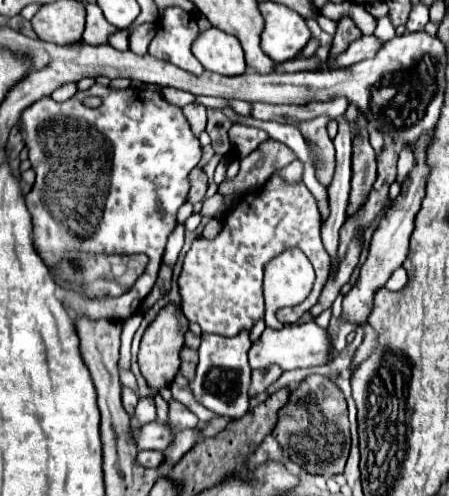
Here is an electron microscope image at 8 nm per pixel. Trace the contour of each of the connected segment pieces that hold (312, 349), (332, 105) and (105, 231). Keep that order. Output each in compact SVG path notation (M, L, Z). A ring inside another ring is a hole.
M316 322L292 324L292 326L284 326L280 330L266 328L248 352L248 361L252 370L266 370L274 364L280 366L282 370L310 368L310 366L328 364L332 358L334 358L334 350L332 350L328 332L324 328L320 328Z
M334 98L330 102L314 102L314 104L306 104L306 106L274 106L274 104L264 104L264 102L252 102L252 110L250 116L258 118L258 120L278 120L278 122L292 122L298 124L304 138L312 138L312 142L316 142L316 150L320 150L320 158L324 158L324 162L328 162L328 166L324 166L324 170L320 170L318 182L324 186L330 186L332 182L332 174L334 174L334 146L332 140L326 134L326 124L332 118L338 118L346 112L348 108L348 100L346 98Z
M94 84L90 90L86 92L78 92L74 94L70 100L58 104L54 102L50 96L40 100L40 102L34 102L28 110L24 110L24 114L20 116L20 132L22 132L22 138L30 150L30 162L32 162L32 168L36 170L36 182L34 182L34 188L30 194L26 194L26 202L28 202L28 210L34 218L34 246L38 250L38 256L46 262L48 268L58 268L60 260L64 258L66 252L86 252L86 254L146 254L150 258L148 262L148 270L136 280L136 284L132 286L132 290L128 290L126 294L122 296L116 296L116 298L88 298L72 288L62 288L64 294L62 294L62 304L64 308L76 316L76 318L90 318L90 320L112 320L112 322L126 322L130 316L134 316L140 308L140 304L144 302L144 298L150 294L154 282L156 282L156 276L158 276L158 268L162 264L162 256L164 256L164 248L166 248L166 242L168 242L168 236L174 232L176 228L176 212L178 208L186 202L186 194L188 194L188 174L190 170L200 162L200 142L198 138L192 134L182 110L178 106L172 106L168 104L162 94L158 92L150 92L150 90L144 90L144 88L126 88L126 90L112 90L110 86L100 86L100 84ZM86 96L100 96L102 98L102 104L98 108L88 108L84 106L84 98ZM158 204L162 204L164 208L164 216L158 214Z

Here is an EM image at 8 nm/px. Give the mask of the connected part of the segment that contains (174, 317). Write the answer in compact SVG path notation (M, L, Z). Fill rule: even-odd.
M166 306L160 310L156 320L146 328L146 332L142 336L140 352L138 352L138 366L140 366L142 376L146 378L146 384L150 388L154 388L156 392L166 388L178 374L178 366L180 366L178 354L180 354L180 346L184 346L186 330L188 330L188 320L182 314L182 310L176 306Z

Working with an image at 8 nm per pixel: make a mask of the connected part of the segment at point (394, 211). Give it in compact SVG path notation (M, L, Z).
M428 134L428 138L424 138L424 142L420 142L420 146L416 146L416 150L414 150L416 168L410 172L410 176L402 184L402 192L396 198L394 206L386 210L384 218L380 220L378 228L374 230L368 258L360 268L360 276L358 276L356 284L352 286L352 290L344 296L344 302L342 302L342 320L346 320L346 322L352 322L356 326L366 322L366 318L370 316L370 310L374 308L374 294L378 292L378 288L382 288L386 284L386 280L392 276L392 272L402 266L402 262L408 254L408 240L410 240L410 234L414 230L414 216L420 210L420 202L424 198L424 182L428 178L426 148L430 144L430 138L432 138L432 134Z

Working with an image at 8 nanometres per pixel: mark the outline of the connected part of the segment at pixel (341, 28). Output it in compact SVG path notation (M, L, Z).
M342 18L338 22L338 32L334 36L334 44L332 44L332 50L330 50L330 56L328 56L328 62L334 64L336 56L342 54L354 40L358 40L362 34L360 30L354 26L354 22L350 18Z

